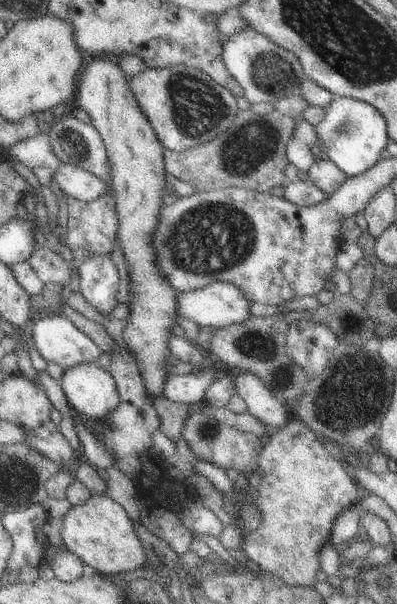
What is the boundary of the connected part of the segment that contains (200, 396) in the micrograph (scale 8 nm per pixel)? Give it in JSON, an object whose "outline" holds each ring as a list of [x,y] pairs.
{"outline":[[[207,364],[201,373],[191,373],[191,375],[169,375],[163,396],[169,401],[181,403],[188,406],[199,406],[201,401],[205,400],[205,389],[209,389],[213,385],[213,381],[217,380],[219,373],[218,368]]]}

